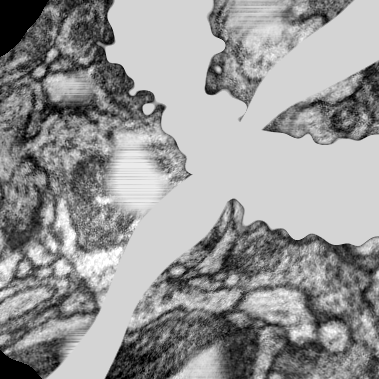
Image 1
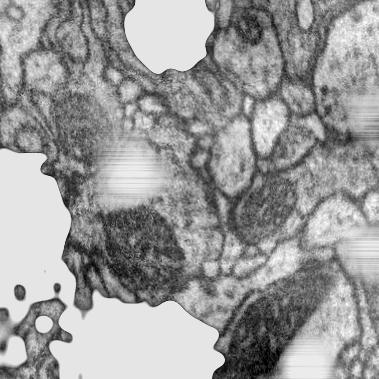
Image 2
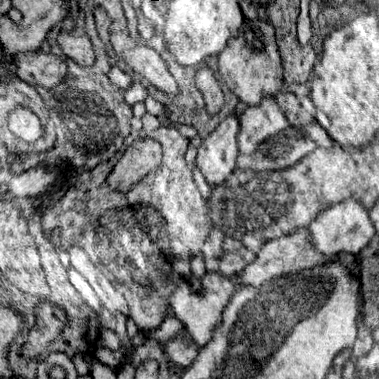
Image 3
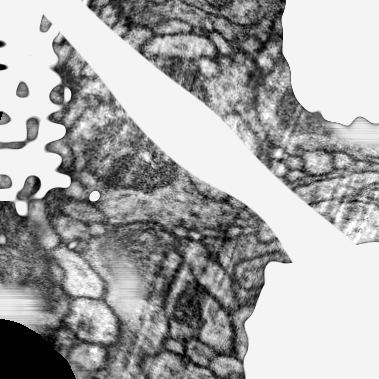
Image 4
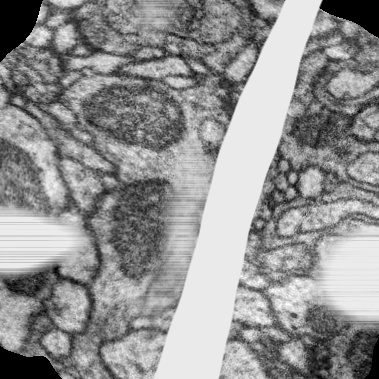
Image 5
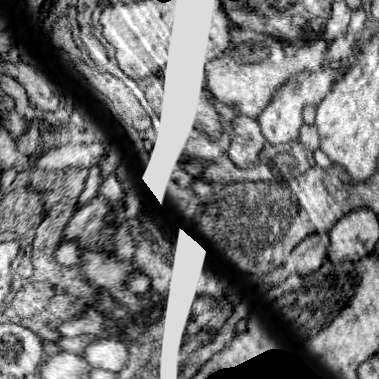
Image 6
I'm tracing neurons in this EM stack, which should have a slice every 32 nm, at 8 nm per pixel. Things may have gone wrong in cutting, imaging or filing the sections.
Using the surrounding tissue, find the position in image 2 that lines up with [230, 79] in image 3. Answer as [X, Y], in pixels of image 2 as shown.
[230, 71]

